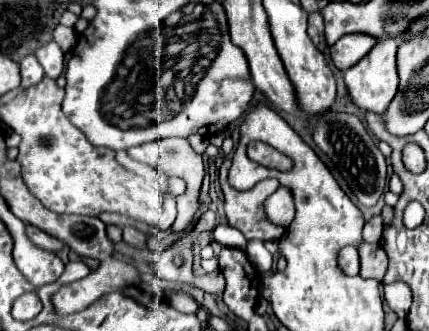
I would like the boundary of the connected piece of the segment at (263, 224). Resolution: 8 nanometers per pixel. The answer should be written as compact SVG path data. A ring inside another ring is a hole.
M224 160L222 168L220 168L220 184L222 184L222 192L224 192L224 212L226 212L228 224L238 228L248 240L282 238L286 228L272 224L264 216L264 208L262 208L264 200L280 188L280 182L276 178L266 178L266 180L260 180L250 190L240 192L228 184L230 164L232 164L232 160ZM258 210L260 210L260 214L258 214Z

